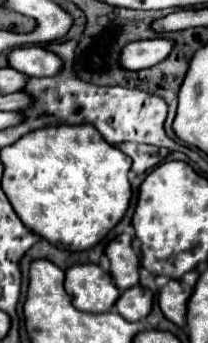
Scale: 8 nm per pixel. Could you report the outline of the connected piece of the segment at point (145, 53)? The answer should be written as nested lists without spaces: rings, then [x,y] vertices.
[[[165,37],[147,39],[147,41],[133,41],[125,45],[125,49],[119,55],[119,65],[127,71],[141,71],[157,65],[169,55],[169,49],[173,49],[173,41]]]

